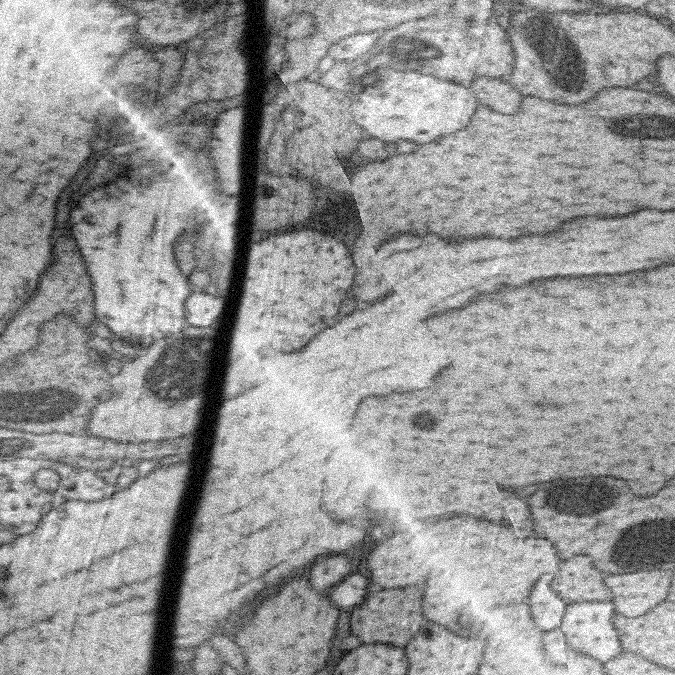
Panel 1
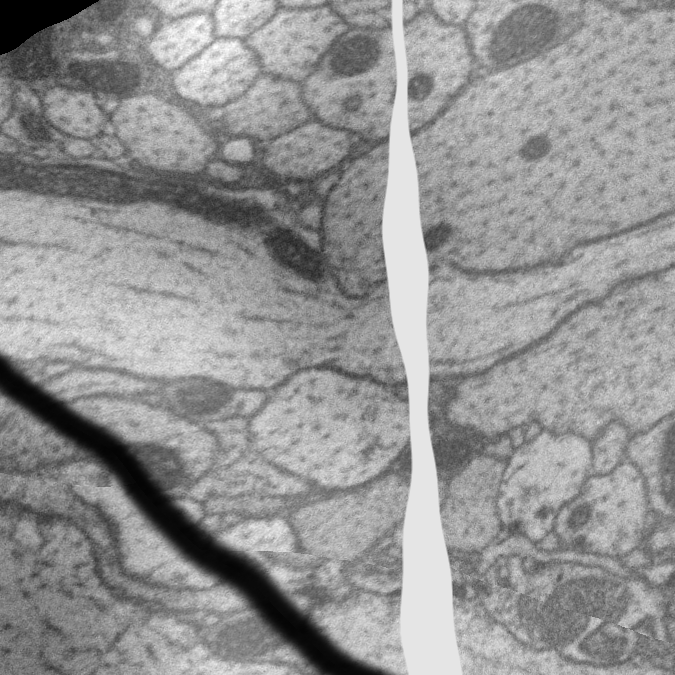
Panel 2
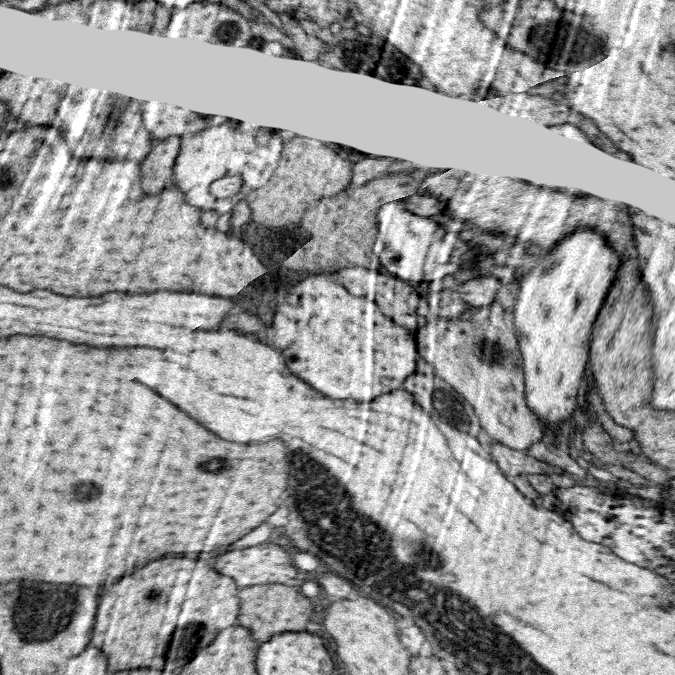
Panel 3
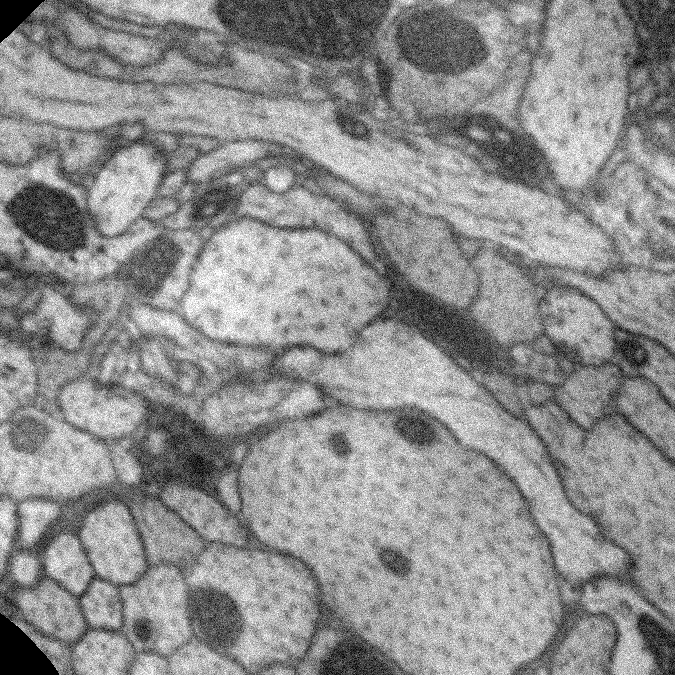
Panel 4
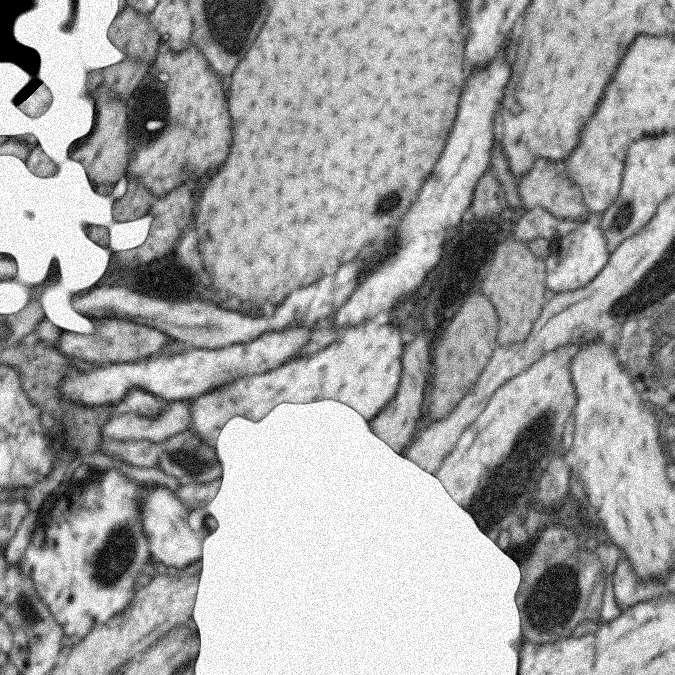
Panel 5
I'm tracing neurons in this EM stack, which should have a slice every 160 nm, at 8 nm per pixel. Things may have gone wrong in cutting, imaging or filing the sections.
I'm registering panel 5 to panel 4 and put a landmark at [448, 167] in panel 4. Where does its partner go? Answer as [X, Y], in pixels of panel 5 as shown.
[508, 461]

